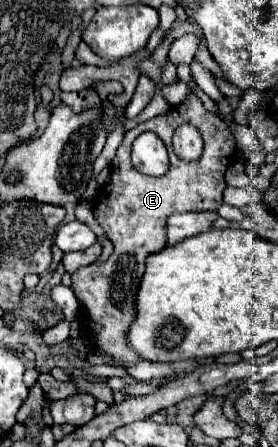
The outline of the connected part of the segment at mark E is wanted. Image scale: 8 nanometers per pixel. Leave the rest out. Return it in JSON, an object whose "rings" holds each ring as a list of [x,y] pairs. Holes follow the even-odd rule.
{"rings":[[[189,92],[187,98],[177,106],[181,106],[181,110],[169,110],[169,114],[155,116],[125,134],[111,164],[111,176],[105,184],[107,190],[105,186],[99,188],[95,204],[95,220],[113,242],[113,254],[103,264],[93,264],[87,270],[79,270],[71,276],[73,292],[85,304],[93,322],[91,328],[97,334],[97,346],[115,362],[133,364],[141,360],[133,350],[129,350],[125,336],[135,318],[135,294],[145,272],[145,258],[165,246],[165,222],[169,214],[217,210],[223,204],[221,196],[227,186],[223,174],[237,148],[235,138],[231,130],[227,130],[225,122],[209,112],[193,92]],[[185,122],[195,124],[205,140],[205,150],[199,162],[179,160],[171,148],[171,136],[175,128]],[[145,130],[155,132],[167,146],[171,166],[165,176],[145,176],[131,164],[131,144]]]}

